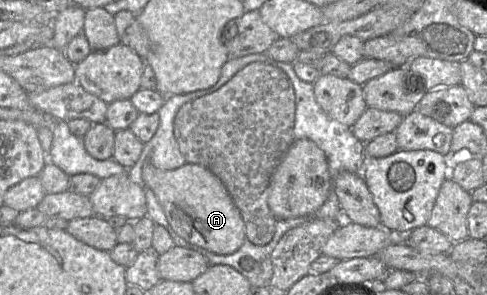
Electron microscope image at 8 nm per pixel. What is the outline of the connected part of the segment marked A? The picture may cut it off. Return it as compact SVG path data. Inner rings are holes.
M146 161L142 178L158 198L173 230L186 241L216 254L231 254L243 244L245 224L223 182L208 168L186 163L174 170L156 168Z

